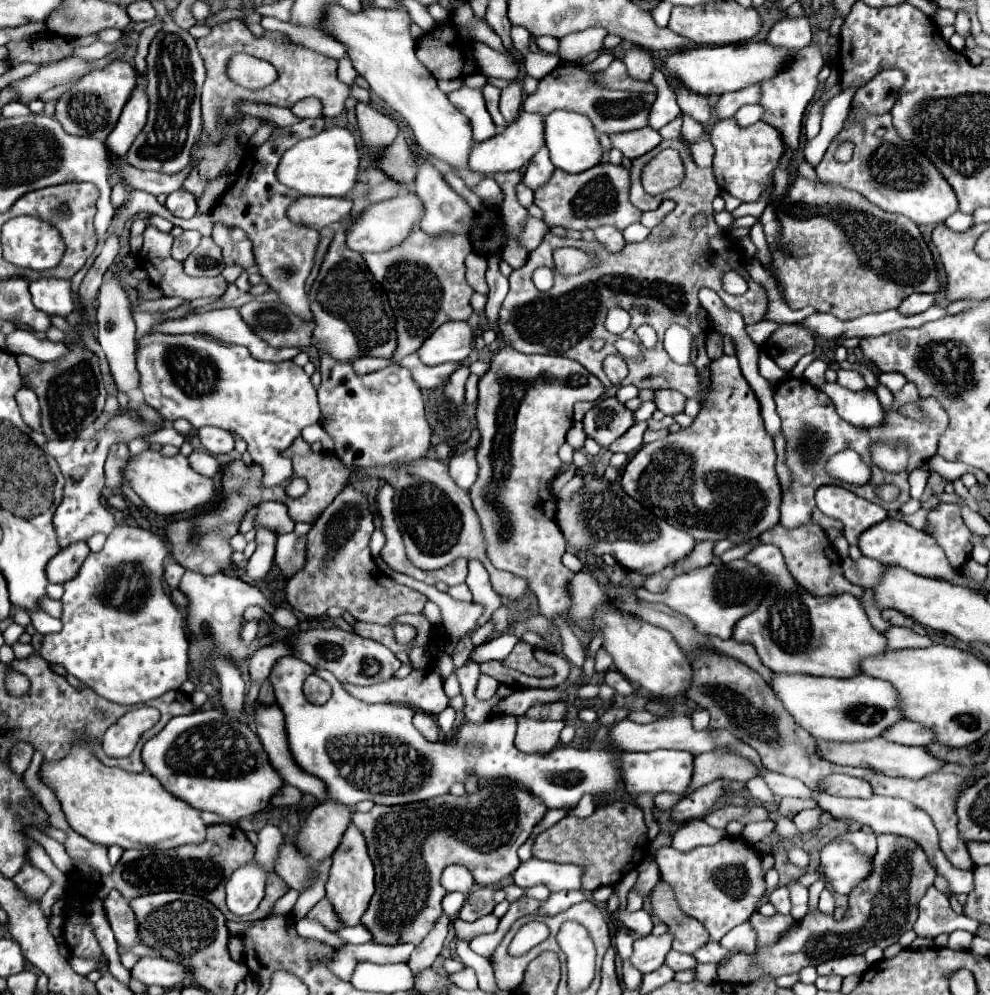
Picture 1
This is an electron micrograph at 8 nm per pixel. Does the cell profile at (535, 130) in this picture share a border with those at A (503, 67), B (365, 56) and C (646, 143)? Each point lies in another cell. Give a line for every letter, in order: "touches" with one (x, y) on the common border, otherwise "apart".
A: apart
B: touches (469, 154)
C: apart

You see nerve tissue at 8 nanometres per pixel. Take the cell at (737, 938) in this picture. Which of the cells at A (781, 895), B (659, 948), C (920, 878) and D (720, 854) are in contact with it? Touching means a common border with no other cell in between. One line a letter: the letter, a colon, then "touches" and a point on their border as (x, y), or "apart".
A: apart
B: apart
C: touches (744, 953)
D: touches (732, 929)

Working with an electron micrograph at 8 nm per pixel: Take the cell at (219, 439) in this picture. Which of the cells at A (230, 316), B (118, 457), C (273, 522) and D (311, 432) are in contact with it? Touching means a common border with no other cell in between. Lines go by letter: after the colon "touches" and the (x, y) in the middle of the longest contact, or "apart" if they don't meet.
A: apart
B: apart
C: apart
D: apart

